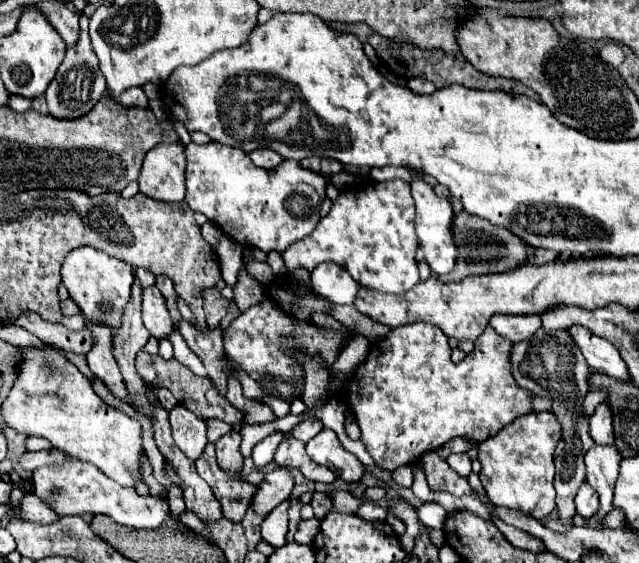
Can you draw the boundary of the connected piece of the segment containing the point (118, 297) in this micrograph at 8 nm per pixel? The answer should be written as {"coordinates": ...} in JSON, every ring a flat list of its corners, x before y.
{"coordinates":[[81,246,77,250,71,250,63,262,61,268,63,286,69,292,69,298,79,306,85,322,105,324,111,330,121,328,121,318,125,312,125,306,131,300,131,286,135,282,133,268,97,248]]}

